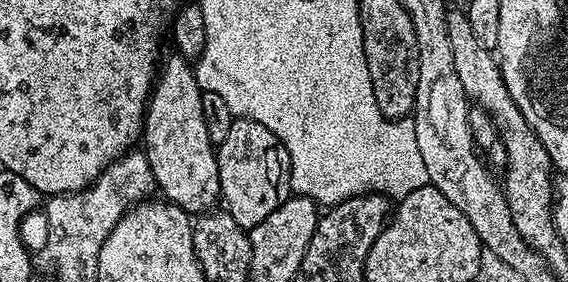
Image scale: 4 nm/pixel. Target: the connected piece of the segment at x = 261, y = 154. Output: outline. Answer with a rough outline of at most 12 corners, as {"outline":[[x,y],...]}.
{"outline":[[236,117],[217,145],[219,194],[244,229],[291,198],[285,145]]}

